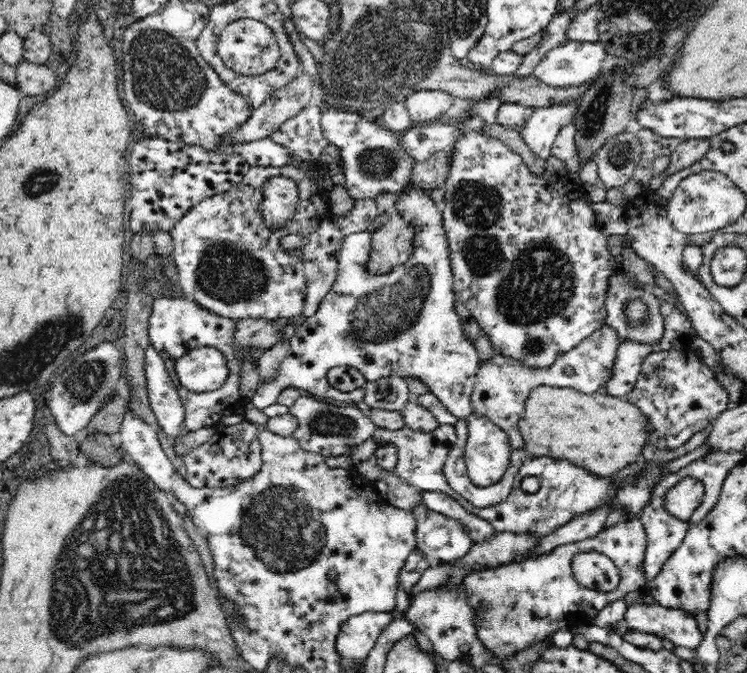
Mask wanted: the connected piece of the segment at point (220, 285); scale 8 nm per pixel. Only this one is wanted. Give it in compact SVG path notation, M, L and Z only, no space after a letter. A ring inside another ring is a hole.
M302 166L250 167L243 179L220 194L211 196L195 204L171 231L173 239L172 258L176 263L179 284L183 295L187 299L197 302L206 311L224 319L234 321L240 319L268 319L276 318L297 319L303 314L307 299L307 276L303 270L301 258L288 255L282 251L280 240L288 234L312 235L320 224L330 218L329 191L321 190L309 178L309 173ZM274 176L290 178L298 187L298 202L292 220L276 231L266 230L265 218L262 217L260 204L264 196L264 182Z

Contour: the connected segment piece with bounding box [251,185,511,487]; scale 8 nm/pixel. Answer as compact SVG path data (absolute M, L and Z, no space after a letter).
M412 185L397 193L395 210L404 221L416 225L416 238L412 245L412 256L404 264L396 266L387 275L370 275L366 272L366 258L369 257L370 234L350 232L342 240L340 258L338 258L336 278L330 286L326 297L312 316L305 317L301 326L297 326L290 340L290 354L277 369L277 376L259 383L252 397L252 404L264 410L277 402L281 390L292 387L320 399L332 399L335 402L358 403L363 400L365 388L359 387L343 392L328 383L326 376L334 367L352 367L362 373L367 382L379 378L398 376L414 377L428 385L428 392L434 394L440 402L458 419L467 418L467 444L464 447L464 458L467 473L471 480L481 487L496 484L506 472L511 460L511 446L508 435L484 416L472 414L471 392L475 377L480 369L480 356L469 338L463 333L460 320L460 307L455 301L453 292L453 274L449 256L447 235L443 228L443 213L436 207L428 189Z

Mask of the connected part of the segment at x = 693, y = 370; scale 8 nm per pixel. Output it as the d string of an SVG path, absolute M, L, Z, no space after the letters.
M686 349L651 352L642 364L640 376L634 388L624 398L638 406L648 417L651 428L648 430L647 442L656 448L668 450L674 450L686 444L694 434L708 428L720 413L730 408L728 390L720 383L716 372L708 368L694 350Z

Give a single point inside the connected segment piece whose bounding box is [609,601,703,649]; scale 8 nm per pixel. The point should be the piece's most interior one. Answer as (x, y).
(681, 628)

